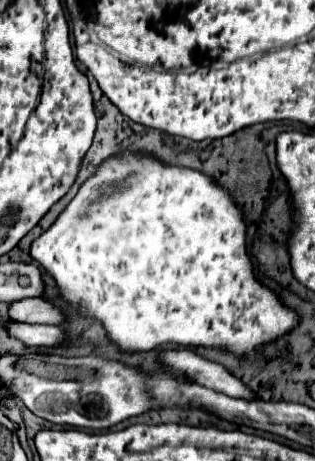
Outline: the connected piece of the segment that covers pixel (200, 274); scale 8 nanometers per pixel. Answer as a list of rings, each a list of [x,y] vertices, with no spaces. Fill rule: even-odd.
[[[126,152],[124,156],[108,158],[96,170],[96,176],[88,178],[88,182],[82,184],[76,198],[58,216],[54,226],[32,242],[30,254],[36,262],[40,262],[54,276],[54,280],[60,288],[60,294],[68,302],[72,302],[76,306],[82,306],[82,312],[86,312],[88,316],[98,318],[104,324],[104,328],[108,330],[110,338],[120,346],[120,350],[123,352],[148,352],[156,346],[160,346],[160,344],[174,342],[174,344],[180,344],[180,346],[196,346],[196,344],[218,346],[218,348],[228,348],[234,354],[246,354],[254,348],[260,348],[262,344],[268,344],[268,342],[288,334],[296,326],[298,316],[292,310],[288,310],[286,306],[282,306],[278,296],[272,294],[266,286],[262,286],[254,278],[254,268],[252,268],[252,262],[248,258],[244,234],[246,234],[246,224],[242,220],[242,212],[230,200],[230,194],[222,186],[218,186],[212,178],[208,178],[204,174],[198,174],[190,168],[164,166],[158,160],[154,160],[152,156],[142,156],[138,152]]]

